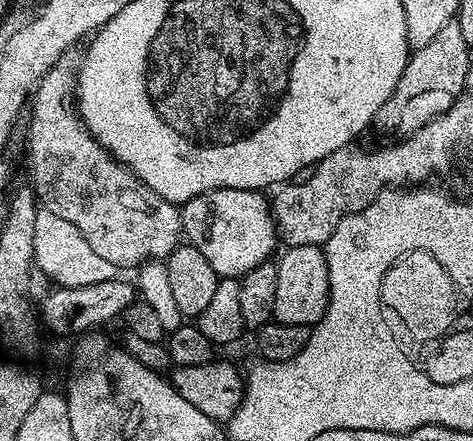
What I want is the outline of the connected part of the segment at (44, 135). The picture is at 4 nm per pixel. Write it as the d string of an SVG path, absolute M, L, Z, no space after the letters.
M63 58L57 60L57 62L46 71L46 75L38 81L32 92L32 106L34 102L34 109L30 112L30 176L34 179L34 181L32 181L32 187L34 195L38 197L39 205L48 210L52 210L52 214L56 214L60 218L65 218L67 222L72 222L72 226L76 226L76 230L80 230L80 234L84 234L84 238L88 241L88 246L92 246L92 250L96 250L96 254L100 254L100 258L112 262L115 269L122 270L122 268L131 268L131 270L134 270L150 260L165 261L166 257L171 256L174 249L179 247L180 237L183 235L182 213L179 205L168 202L164 198L160 198L160 194L156 194L156 190L152 190L148 187L137 174L131 172L129 168L125 168L123 164L113 159L110 153L102 149L100 142L96 142L96 138L86 129L86 124L82 121L81 115L76 111L74 105L76 100L74 93L75 88L75 61L73 64L70 58Z

